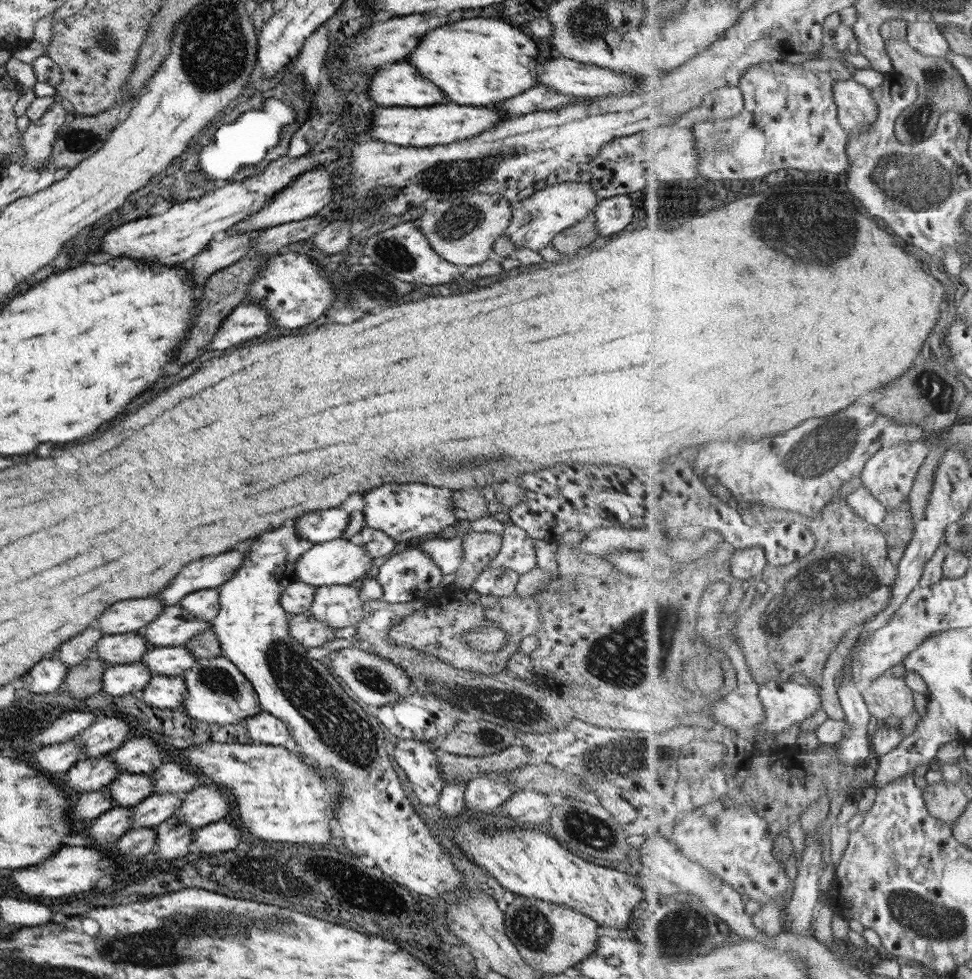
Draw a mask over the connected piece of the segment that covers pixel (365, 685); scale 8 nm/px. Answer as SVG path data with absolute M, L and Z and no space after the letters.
M354 647L339 649L331 654L331 670L343 689L353 692L359 702L369 706L383 706L399 698L411 698L410 680L402 668L373 653Z

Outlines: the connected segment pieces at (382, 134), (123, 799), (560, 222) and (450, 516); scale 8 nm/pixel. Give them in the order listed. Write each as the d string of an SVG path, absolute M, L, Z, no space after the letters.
M441 103L429 108L377 108L369 127L371 140L385 141L404 147L430 147L455 142L462 138L473 138L499 124L504 116L493 106L459 106Z
M119 773L106 787L110 794L110 804L112 807L119 804L122 807L132 807L141 802L146 796L152 794L152 784L147 774L139 773Z
M561 182L551 184L534 190L521 201L521 207L512 210L512 215L507 227L508 238L512 243L524 246L529 250L538 251L545 248L565 228L575 226L581 218L593 214L599 198L592 191L589 183Z
M423 483L383 484L363 493L364 524L382 530L389 538L401 544L425 534L439 534L457 520L454 517L452 492L445 487Z

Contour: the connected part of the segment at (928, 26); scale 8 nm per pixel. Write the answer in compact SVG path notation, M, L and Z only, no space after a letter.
M930 20L909 22L907 41L927 56L945 57L951 52L949 42L941 33L939 25Z

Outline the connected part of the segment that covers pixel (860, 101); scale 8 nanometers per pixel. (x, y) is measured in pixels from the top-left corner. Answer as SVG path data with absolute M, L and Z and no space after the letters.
M853 77L843 78L835 85L838 119L851 135L870 128L878 119L879 109L872 90Z

